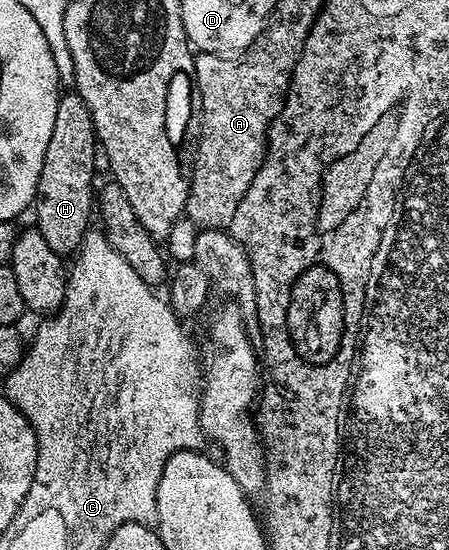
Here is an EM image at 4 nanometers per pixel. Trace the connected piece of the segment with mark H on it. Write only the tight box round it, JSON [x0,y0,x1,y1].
[32,90,96,258]

